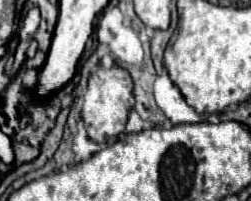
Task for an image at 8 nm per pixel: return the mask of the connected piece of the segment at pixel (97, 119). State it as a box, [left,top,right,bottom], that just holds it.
[82,68,132,146]

